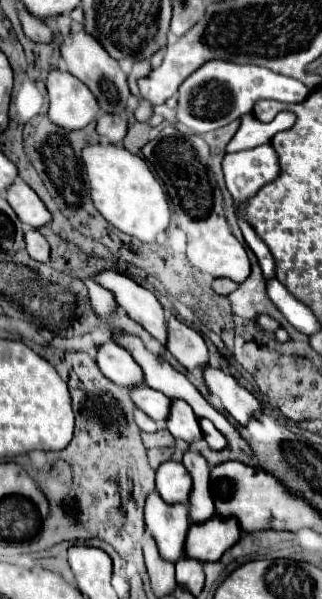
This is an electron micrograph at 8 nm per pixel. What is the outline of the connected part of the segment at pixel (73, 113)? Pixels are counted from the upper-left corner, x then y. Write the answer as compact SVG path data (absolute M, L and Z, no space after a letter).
M51 69L45 85L49 93L49 119L59 127L83 129L97 119L97 99L77 77L61 69Z

